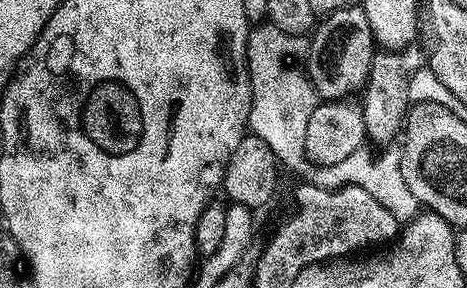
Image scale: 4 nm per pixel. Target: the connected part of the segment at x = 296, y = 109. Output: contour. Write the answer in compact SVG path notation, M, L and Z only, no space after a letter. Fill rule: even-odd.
M260 23L248 34L248 74L252 84L252 106L248 116L251 136L262 139L270 151L274 151L277 162L300 176L301 182L317 185L323 189L341 189L344 185L362 187L370 191L390 215L401 223L407 223L421 212L422 206L410 187L402 179L399 148L384 147L375 157L368 147L346 155L333 165L316 165L306 155L306 123L314 115L318 98L308 78L306 54L308 41L303 36L287 33L271 23Z

